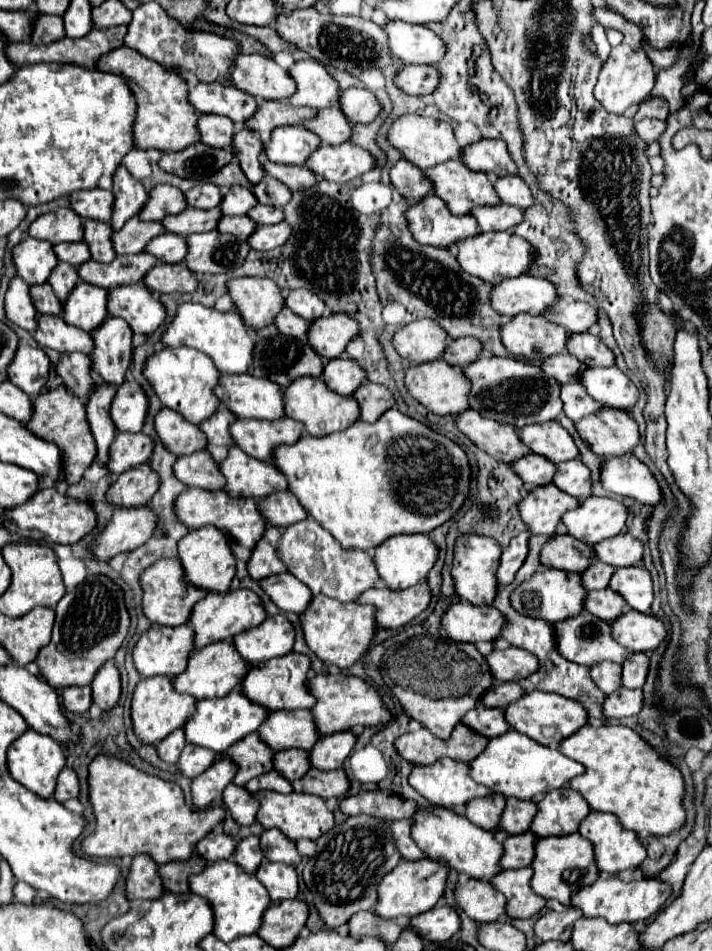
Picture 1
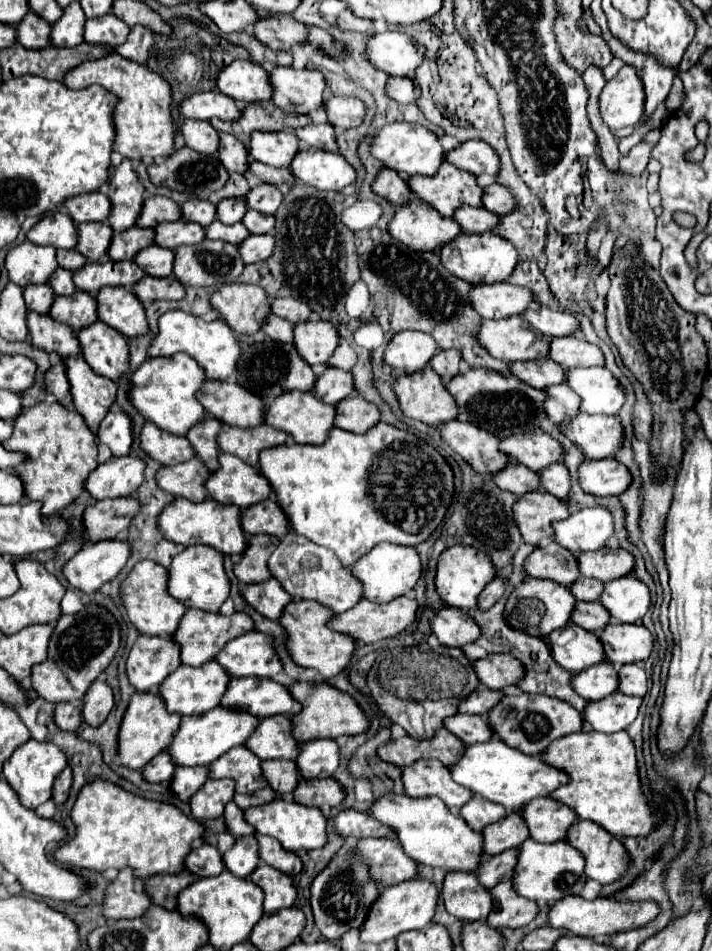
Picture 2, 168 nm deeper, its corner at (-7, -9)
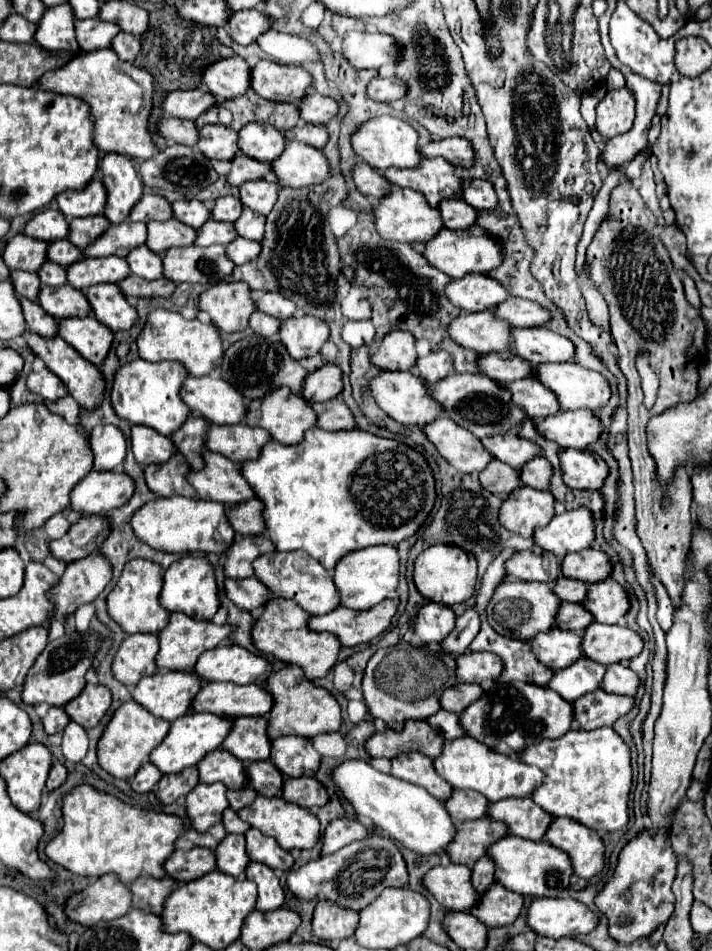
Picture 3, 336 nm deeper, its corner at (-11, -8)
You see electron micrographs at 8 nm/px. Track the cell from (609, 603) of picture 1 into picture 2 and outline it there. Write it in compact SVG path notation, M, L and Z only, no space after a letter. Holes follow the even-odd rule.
M577 601L571 613L571 623L583 627L585 631L599 635L599 631L603 631L603 627L609 623L609 615L607 611L603 611L603 607L597 601L595 603Z

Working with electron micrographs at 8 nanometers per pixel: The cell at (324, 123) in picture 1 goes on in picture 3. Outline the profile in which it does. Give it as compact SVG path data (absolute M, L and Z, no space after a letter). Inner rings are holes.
M299 122L295 128L285 132L285 138L287 140L297 140L297 142L303 142L303 144L309 144L309 146L315 146L315 148L323 150L327 140L329 140L329 132L321 124L315 126L315 124Z

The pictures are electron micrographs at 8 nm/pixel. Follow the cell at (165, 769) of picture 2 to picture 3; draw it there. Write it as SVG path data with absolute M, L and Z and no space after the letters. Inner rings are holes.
M145 762L139 768L139 772L131 778L131 786L135 792L151 792L159 784L161 776L163 774L159 774L159 770L155 770L155 766L151 766L151 762Z

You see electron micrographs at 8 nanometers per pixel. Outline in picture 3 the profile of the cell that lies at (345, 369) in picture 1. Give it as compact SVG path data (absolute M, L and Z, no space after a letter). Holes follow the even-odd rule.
M325 364L311 372L303 384L303 398L311 404L333 400L343 392L343 372L335 364Z

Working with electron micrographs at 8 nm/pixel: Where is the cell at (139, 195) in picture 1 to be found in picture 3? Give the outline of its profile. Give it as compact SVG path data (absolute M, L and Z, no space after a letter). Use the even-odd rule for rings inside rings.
M105 154L101 160L107 188L105 216L111 224L121 224L129 218L131 208L143 196L143 182L131 166L131 160L123 154Z

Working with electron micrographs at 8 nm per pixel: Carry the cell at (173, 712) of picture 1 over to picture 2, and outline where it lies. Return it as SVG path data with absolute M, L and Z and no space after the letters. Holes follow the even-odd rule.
M135 693L129 701L129 707L119 727L119 741L117 741L119 763L129 769L137 771L143 769L151 757L161 753L163 747L171 743L171 731L175 731L175 723L179 723L179 715L167 715L167 711L163 711L163 703L159 703L159 695Z

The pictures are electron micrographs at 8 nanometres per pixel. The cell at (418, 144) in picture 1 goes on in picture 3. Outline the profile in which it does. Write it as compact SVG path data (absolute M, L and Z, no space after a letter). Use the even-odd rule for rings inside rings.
M379 116L379 118L365 122L351 138L351 144L353 144L353 150L357 152L357 156L361 156L369 166L373 166L379 172L383 172L385 168L391 168L391 166L415 168L415 166L419 166L419 162L423 158L419 154L417 130L397 116Z

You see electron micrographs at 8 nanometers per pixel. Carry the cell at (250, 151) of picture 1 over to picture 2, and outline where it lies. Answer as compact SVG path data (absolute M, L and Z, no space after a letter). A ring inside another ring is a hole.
M219 131L217 159L225 165L225 169L229 173L231 171L239 171L239 173L247 171L247 163L249 163L247 147L239 139L235 139L231 133L221 133Z

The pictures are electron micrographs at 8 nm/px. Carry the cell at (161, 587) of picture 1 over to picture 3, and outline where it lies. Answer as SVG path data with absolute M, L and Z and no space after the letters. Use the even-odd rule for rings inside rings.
M135 558L133 562L127 562L123 568L123 574L111 594L107 596L107 608L111 618L129 634L135 632L151 632L157 634L157 630L163 630L167 626L171 612L165 610L159 602L161 594L161 584L163 584L163 574L161 566L157 562L145 560L145 558Z

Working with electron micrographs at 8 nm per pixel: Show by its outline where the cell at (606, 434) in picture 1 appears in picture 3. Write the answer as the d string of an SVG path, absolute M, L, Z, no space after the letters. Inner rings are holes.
M567 410L537 422L537 430L561 448L587 450L603 434L601 418L591 410Z

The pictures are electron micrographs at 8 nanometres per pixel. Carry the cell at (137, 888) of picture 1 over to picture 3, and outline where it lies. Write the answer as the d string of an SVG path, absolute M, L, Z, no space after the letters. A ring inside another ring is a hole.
M117 874L99 876L83 892L67 902L67 916L79 924L91 926L99 920L115 920L131 908L131 890Z

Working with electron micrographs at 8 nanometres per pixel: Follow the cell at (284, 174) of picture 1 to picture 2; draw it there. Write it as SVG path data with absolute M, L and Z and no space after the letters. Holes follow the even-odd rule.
M259 161L249 163L249 173L253 177L257 177L259 181L271 183L271 185L293 185L295 183L295 177L291 175L289 169L275 169L275 167L269 167Z

